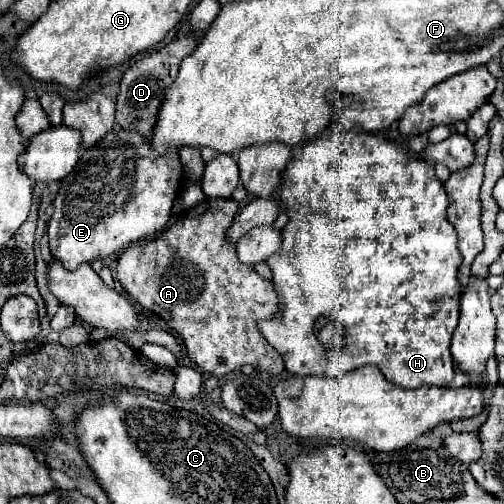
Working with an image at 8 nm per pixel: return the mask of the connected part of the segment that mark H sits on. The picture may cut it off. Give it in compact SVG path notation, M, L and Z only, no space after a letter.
M332 122L320 136L310 140L302 147L302 156L292 158L282 176L280 202L286 206L288 224L282 230L282 248L266 264L272 270L272 284L280 296L279 310L274 320L258 322L260 332L266 340L280 352L284 366L288 372L296 376L342 376L354 368L376 364L382 374L396 386L402 388L418 388L422 384L444 386L454 378L454 362L450 356L450 340L458 326L458 298L462 294L462 286L458 282L458 270L462 258L456 248L454 226L446 220L448 194L442 182L434 174L434 166L424 162L422 158L406 152L402 146L364 132L360 126L352 126L350 130L342 128L338 122Z

